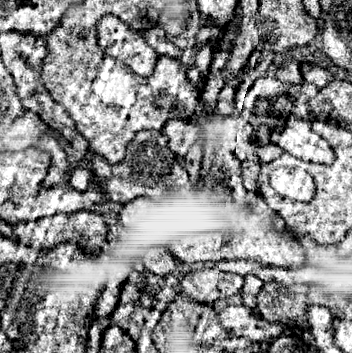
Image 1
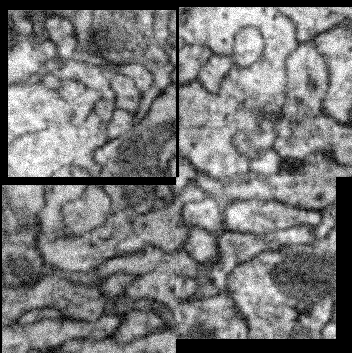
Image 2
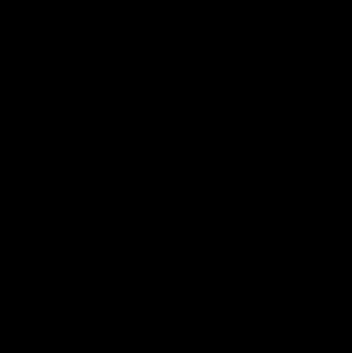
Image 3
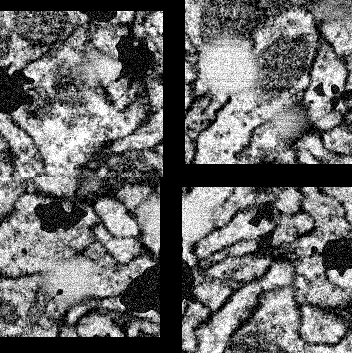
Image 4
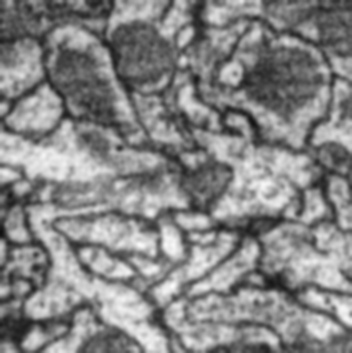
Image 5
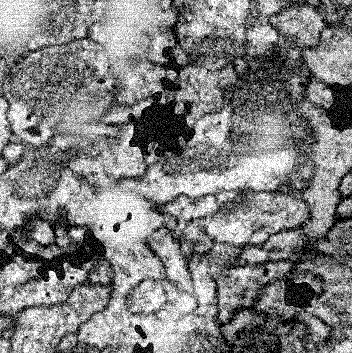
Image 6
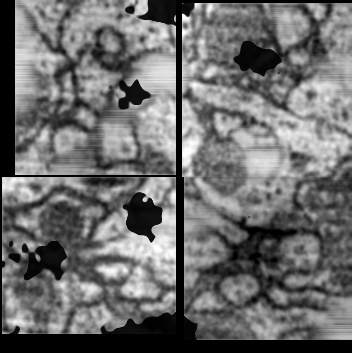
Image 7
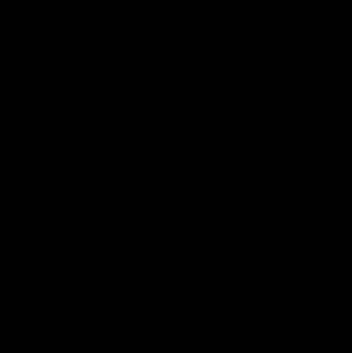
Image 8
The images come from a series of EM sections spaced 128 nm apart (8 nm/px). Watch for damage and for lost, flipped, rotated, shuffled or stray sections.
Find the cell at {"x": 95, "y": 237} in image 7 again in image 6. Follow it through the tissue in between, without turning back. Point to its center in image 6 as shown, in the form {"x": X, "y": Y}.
{"x": 184, "y": 208}

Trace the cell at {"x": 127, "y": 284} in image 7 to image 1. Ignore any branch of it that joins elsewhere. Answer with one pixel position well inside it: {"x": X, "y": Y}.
{"x": 157, "y": 260}

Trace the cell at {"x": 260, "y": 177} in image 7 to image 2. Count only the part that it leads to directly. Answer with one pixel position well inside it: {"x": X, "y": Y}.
{"x": 199, "y": 125}

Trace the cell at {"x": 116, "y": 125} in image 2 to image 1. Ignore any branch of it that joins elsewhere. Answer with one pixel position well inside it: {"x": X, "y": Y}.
{"x": 226, "y": 100}

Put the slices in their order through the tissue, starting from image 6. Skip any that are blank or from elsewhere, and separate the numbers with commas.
6, 5, 4, 1, 2, 7

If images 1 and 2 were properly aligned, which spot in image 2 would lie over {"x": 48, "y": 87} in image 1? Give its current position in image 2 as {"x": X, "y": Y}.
{"x": 303, "y": 100}

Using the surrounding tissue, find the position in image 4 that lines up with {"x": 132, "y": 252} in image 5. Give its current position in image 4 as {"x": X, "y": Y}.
{"x": 233, "y": 249}

